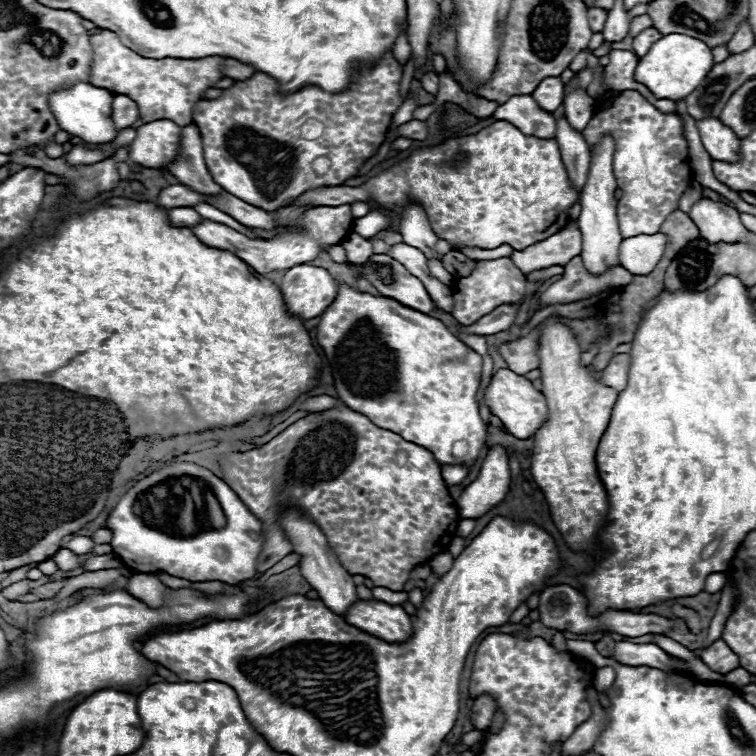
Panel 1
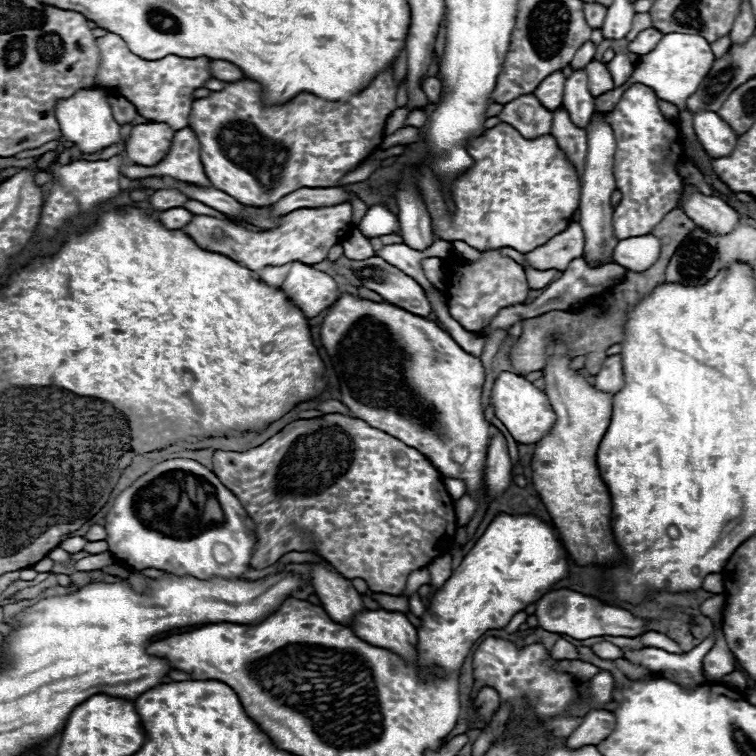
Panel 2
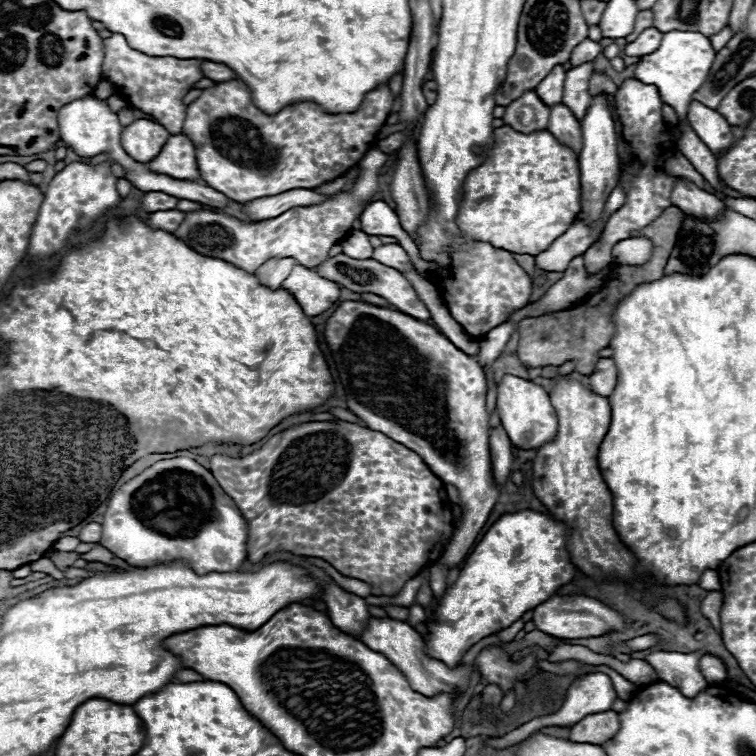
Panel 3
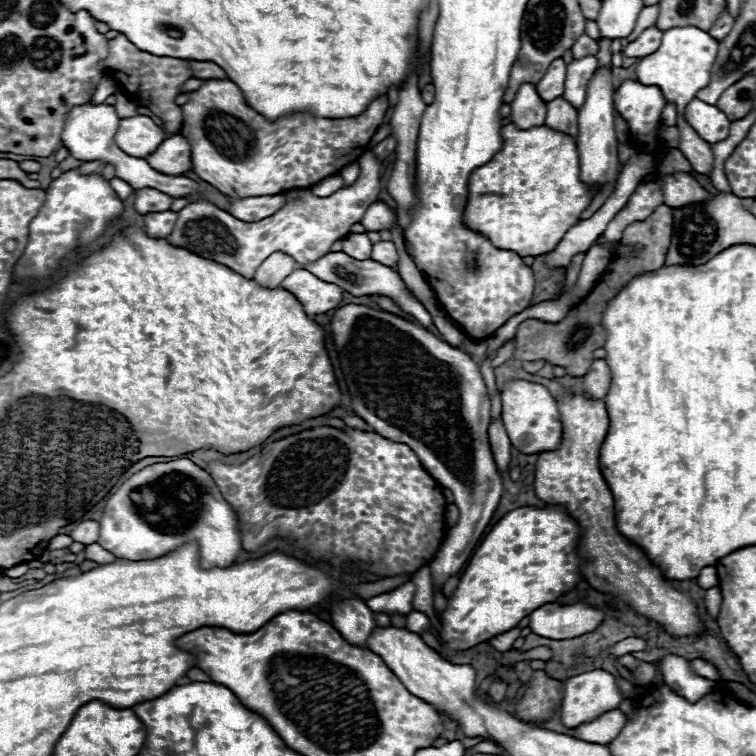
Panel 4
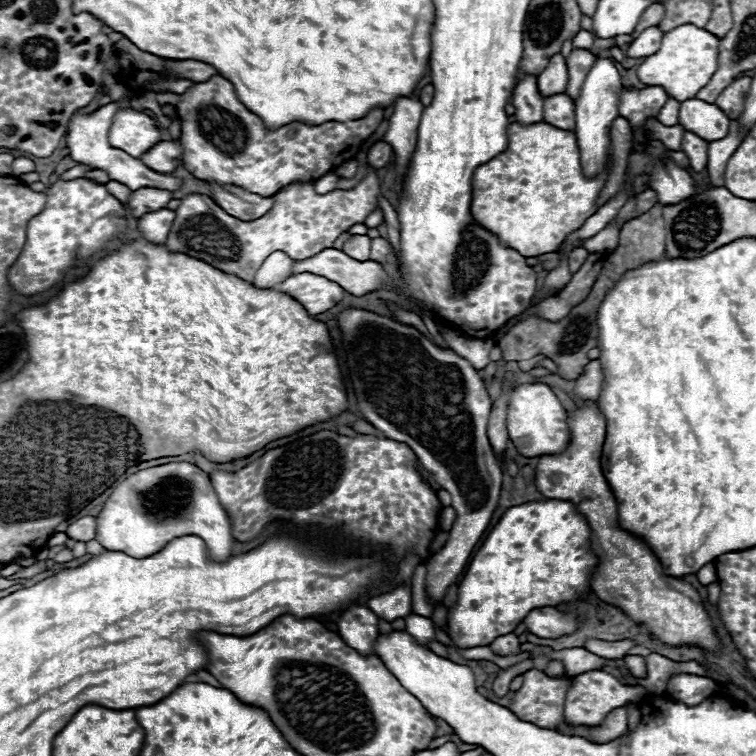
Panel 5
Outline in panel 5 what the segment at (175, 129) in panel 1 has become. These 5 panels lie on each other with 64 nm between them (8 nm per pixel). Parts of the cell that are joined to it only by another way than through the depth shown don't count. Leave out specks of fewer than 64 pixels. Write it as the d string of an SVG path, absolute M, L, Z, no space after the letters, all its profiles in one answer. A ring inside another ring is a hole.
M120 108L112 120L108 138L114 148L138 158L160 142L160 130L156 122L142 110Z

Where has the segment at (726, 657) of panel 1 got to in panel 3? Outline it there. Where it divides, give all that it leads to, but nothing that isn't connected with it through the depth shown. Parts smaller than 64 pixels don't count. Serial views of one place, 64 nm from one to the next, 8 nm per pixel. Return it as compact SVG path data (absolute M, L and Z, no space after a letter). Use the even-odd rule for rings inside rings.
M702 656L700 658L700 672L708 682L722 682L726 680L726 666L716 656Z

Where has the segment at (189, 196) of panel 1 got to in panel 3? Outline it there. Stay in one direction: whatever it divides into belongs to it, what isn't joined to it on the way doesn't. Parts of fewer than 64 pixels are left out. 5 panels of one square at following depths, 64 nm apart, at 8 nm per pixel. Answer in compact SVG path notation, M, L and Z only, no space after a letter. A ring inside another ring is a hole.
M144 192L142 196L142 210L144 212L158 212L158 210L172 210L176 208L178 198L168 196L164 192Z

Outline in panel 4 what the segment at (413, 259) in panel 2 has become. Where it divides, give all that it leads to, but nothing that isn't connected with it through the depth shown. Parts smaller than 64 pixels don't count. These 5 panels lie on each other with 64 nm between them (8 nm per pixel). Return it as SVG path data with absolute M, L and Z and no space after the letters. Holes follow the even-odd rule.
M376 242L372 246L372 260L380 262L380 264L386 264L386 266L396 266L398 264L398 254L396 254L396 248L392 242Z

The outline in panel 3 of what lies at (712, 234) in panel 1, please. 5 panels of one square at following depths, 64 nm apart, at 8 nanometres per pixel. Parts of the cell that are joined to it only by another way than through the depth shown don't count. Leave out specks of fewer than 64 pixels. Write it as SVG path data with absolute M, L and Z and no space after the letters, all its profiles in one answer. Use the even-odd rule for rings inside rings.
M676 178L676 184L670 194L672 206L680 208L686 214L694 214L698 218L714 218L722 212L722 200L706 190L700 190L696 184L684 178Z

